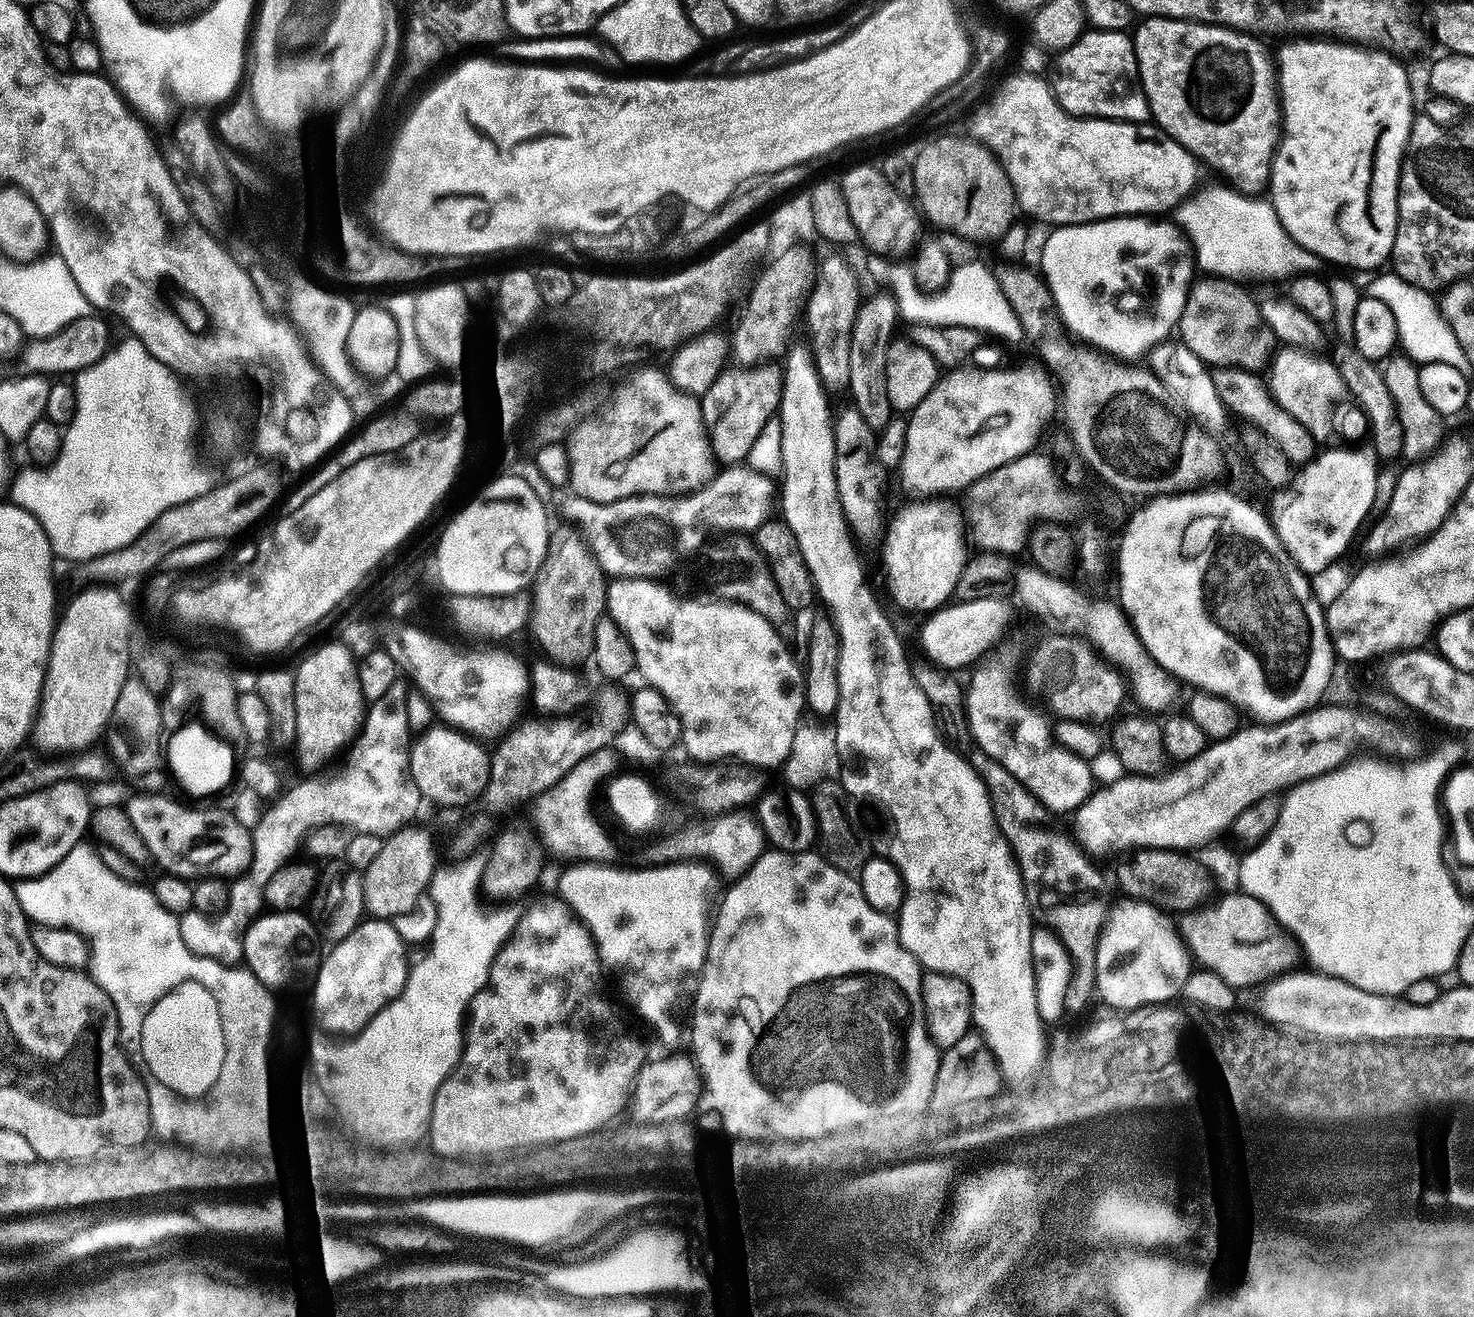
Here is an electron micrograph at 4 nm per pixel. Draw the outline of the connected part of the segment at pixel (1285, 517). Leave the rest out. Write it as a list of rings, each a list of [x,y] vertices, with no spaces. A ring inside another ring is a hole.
[[[1329,447],[1303,465],[1287,484],[1273,491],[1270,519],[1276,536],[1305,574],[1324,572],[1348,547],[1372,512],[1378,459],[1371,447]]]

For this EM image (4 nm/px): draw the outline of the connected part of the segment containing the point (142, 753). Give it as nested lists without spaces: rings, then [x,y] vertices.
[[[129,678],[118,690],[118,700],[114,702],[112,722],[106,732],[107,755],[111,763],[120,771],[126,783],[140,794],[163,793],[164,783],[170,780],[166,771],[165,741],[160,734],[165,731],[161,720],[161,701],[146,690],[138,678]]]

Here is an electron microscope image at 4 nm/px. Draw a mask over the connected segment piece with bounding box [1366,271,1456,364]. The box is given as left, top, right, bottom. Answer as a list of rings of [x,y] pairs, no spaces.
[[[1381,271],[1379,274],[1376,274],[1381,274],[1381,276],[1376,276],[1373,278],[1372,281],[1369,282],[1368,288],[1366,288],[1366,292],[1367,295],[1378,298],[1378,302],[1386,302],[1386,306],[1390,306],[1390,310],[1392,311],[1392,313],[1394,313],[1394,322],[1398,326],[1398,334],[1400,335],[1398,344],[1399,347],[1402,349],[1403,355],[1407,356],[1409,360],[1413,362],[1419,362],[1420,364],[1429,364],[1430,362],[1434,362],[1435,360],[1437,360],[1438,362],[1449,362],[1451,357],[1450,354],[1451,352],[1454,352],[1454,349],[1456,348],[1456,339],[1454,338],[1454,334],[1451,332],[1451,330],[1448,329],[1448,323],[1445,322],[1444,317],[1441,316],[1439,307],[1437,307],[1437,305],[1434,303],[1433,293],[1424,292],[1418,286],[1414,286],[1410,282],[1406,282],[1403,275],[1396,273],[1395,276],[1395,274],[1392,272],[1383,272],[1384,271]]]

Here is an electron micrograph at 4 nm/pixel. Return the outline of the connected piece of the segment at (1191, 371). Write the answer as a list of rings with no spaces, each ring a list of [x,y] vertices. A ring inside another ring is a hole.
[[[1163,342],[1155,344],[1147,353],[1147,367],[1156,375],[1165,393],[1173,392],[1176,395],[1175,403],[1183,408],[1189,417],[1202,428],[1207,428],[1213,434],[1228,424],[1230,419],[1224,403],[1218,398],[1218,390],[1214,390],[1212,374],[1207,364],[1201,361],[1196,354],[1181,342]],[[1165,388],[1165,390],[1164,390]],[[1168,391],[1168,392],[1167,392]],[[1180,403],[1180,404],[1179,404]]]

